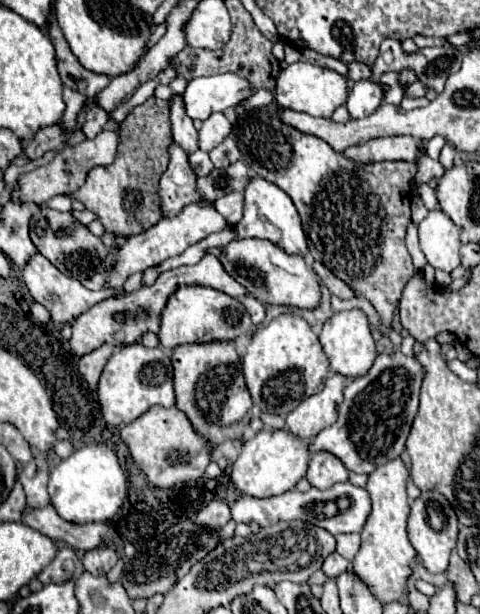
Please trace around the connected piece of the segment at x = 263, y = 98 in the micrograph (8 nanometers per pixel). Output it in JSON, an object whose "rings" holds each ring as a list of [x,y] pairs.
{"rings":[[[256,90],[248,100],[248,108],[258,108],[258,106],[266,106],[274,100],[274,92],[272,90]]]}

